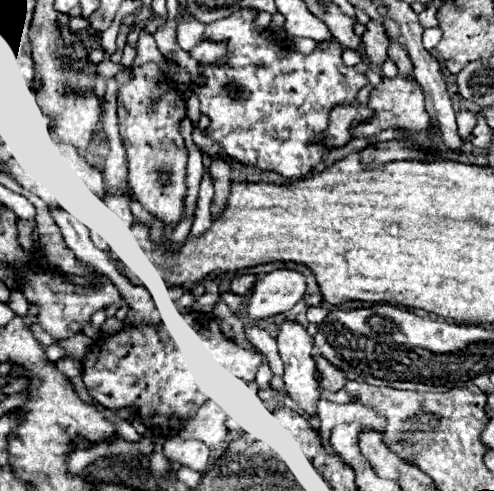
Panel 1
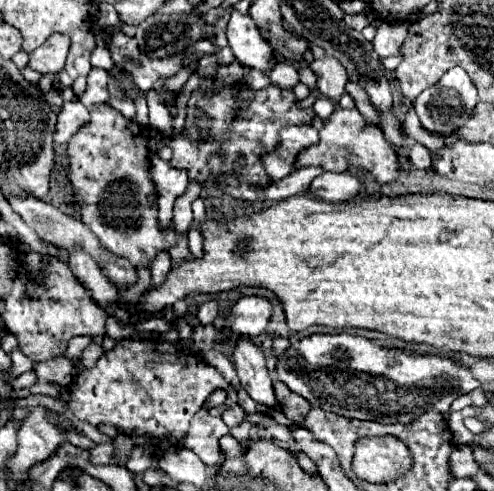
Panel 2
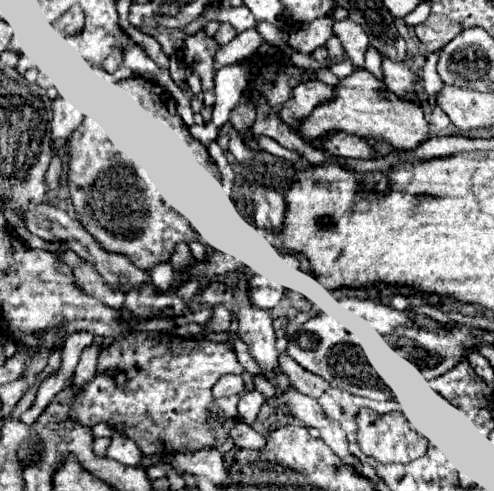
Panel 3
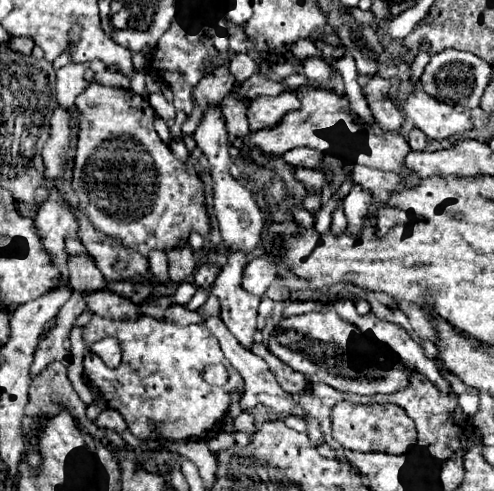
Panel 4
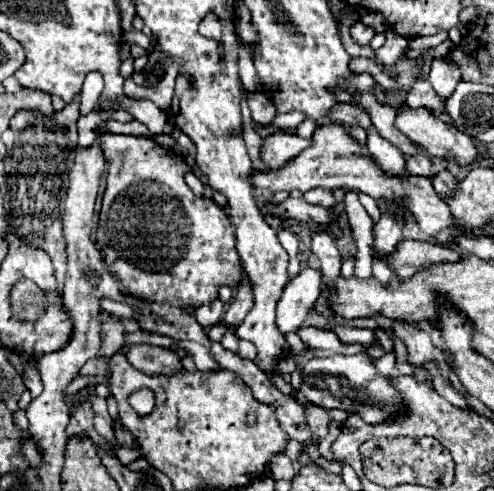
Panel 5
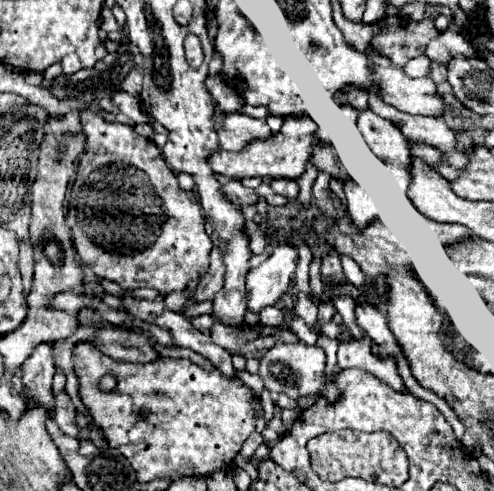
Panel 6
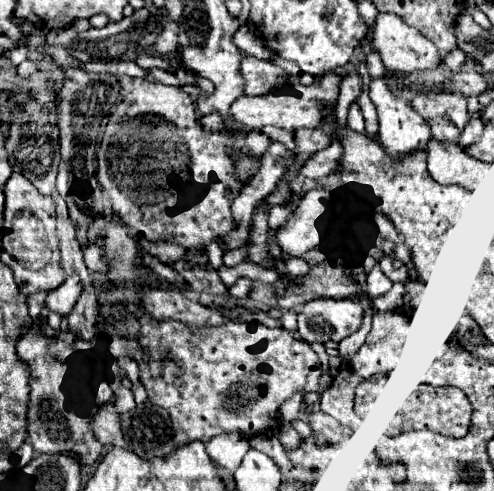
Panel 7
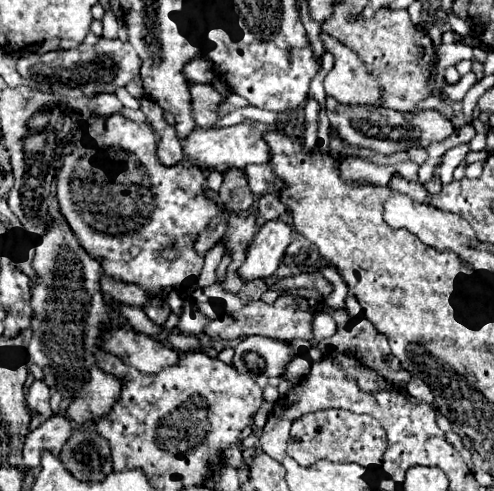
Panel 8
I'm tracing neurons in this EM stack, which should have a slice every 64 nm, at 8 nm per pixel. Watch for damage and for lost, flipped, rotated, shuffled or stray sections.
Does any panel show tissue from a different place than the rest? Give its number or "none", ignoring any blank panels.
none

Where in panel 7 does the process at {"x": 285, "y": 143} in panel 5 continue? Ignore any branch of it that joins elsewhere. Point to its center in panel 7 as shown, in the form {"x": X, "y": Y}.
{"x": 260, "y": 76}

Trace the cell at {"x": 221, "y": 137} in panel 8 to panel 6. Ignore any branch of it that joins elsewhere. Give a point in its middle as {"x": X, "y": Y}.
{"x": 285, "y": 156}

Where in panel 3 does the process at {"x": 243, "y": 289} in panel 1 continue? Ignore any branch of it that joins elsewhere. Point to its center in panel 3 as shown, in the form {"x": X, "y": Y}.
{"x": 214, "y": 294}

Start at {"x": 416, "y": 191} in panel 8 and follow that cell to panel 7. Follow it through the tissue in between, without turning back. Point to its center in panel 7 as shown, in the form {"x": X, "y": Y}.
{"x": 443, "y": 129}

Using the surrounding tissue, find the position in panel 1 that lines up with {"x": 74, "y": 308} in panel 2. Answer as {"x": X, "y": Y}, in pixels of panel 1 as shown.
{"x": 95, "y": 285}

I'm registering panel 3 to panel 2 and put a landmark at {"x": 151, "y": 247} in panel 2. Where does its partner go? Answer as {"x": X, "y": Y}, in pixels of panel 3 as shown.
{"x": 150, "y": 242}

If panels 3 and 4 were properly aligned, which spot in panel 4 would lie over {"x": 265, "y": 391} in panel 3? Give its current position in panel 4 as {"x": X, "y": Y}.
{"x": 247, "y": 384}

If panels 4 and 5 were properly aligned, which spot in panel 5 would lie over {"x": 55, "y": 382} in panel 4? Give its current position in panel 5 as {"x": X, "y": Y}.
{"x": 88, "y": 434}

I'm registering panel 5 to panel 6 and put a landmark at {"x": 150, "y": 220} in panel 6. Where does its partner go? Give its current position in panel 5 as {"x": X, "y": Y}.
{"x": 181, "y": 236}

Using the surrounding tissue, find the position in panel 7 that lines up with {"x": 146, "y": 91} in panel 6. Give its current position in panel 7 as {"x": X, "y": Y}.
{"x": 181, "y": 46}

